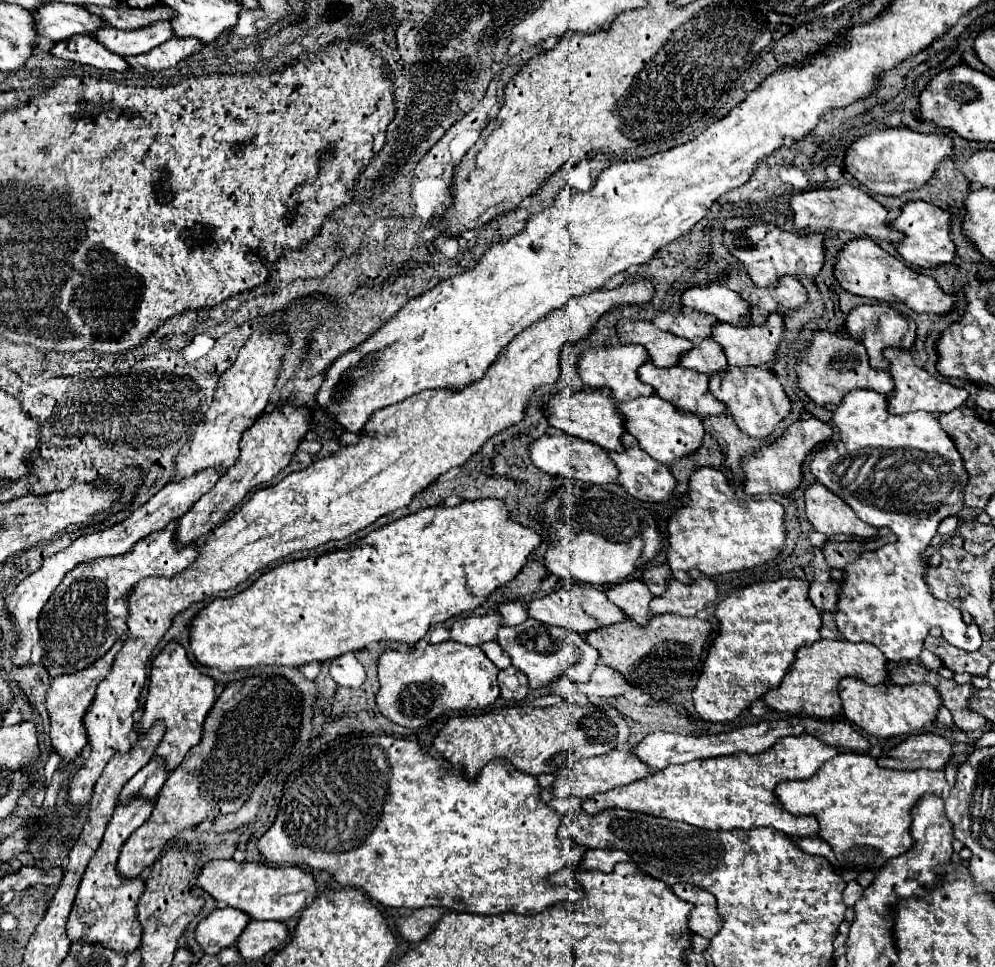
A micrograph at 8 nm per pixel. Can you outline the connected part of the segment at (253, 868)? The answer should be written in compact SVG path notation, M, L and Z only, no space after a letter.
M208 860L196 876L196 888L210 894L216 902L246 912L252 920L278 920L286 922L316 896L316 882L310 872L296 866L264 866L234 860Z

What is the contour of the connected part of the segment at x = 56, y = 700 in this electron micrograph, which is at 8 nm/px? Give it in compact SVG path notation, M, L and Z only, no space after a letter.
M122 636L122 640L118 640L112 646L112 652L108 652L108 656L102 656L100 660L96 660L96 664L92 664L92 668L84 668L84 672L76 672L76 674L68 674L68 676L58 676L56 680L52 680L52 684L46 692L46 710L50 716L50 744L64 764L78 758L88 742L84 726L82 726L84 712L88 710L88 706L94 700L98 682L110 672L112 660L114 660L116 652L122 648L124 640L126 640L126 636Z

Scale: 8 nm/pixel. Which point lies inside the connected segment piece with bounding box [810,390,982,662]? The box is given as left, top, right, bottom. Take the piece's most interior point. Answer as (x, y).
(903, 472)

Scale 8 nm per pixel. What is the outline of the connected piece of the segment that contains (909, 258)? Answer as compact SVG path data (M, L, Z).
M906 202L902 206L902 214L890 222L892 228L904 234L904 238L896 244L898 254L912 266L920 268L934 268L940 264L950 264L956 258L956 248L950 238L950 216L946 212L940 212L940 208L928 204L928 202Z

